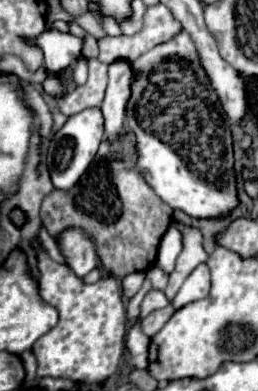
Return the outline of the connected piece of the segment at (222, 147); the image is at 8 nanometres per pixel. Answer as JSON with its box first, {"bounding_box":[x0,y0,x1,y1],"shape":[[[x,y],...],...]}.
{"bounding_box":[127,30,239,218],"shape":[[[181,30],[169,42],[151,48],[131,62],[135,70],[133,94],[127,104],[127,124],[137,136],[137,168],[155,194],[171,208],[179,208],[191,218],[225,218],[239,206],[237,180],[233,168],[233,140],[227,114],[223,112],[205,70],[199,64],[197,48],[189,34]]]}

